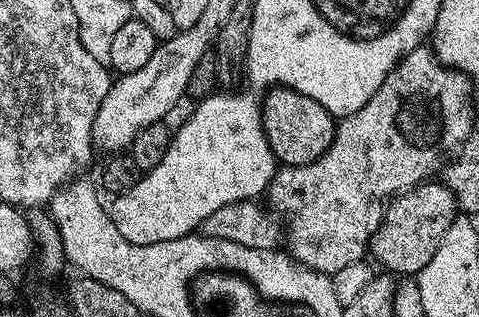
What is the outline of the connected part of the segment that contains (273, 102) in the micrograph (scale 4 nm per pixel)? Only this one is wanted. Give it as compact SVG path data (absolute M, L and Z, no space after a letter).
M272 86L262 95L261 109L263 112L263 131L267 137L269 148L275 154L276 163L284 166L304 166L317 160L327 151L329 144L333 144L333 136L337 125L336 115L330 114L324 106L317 104L309 96L287 86Z

